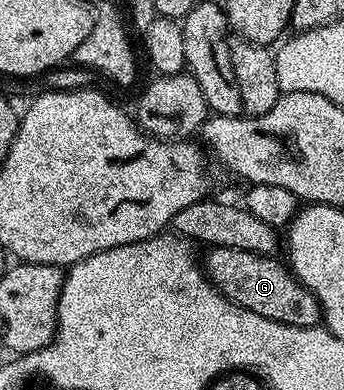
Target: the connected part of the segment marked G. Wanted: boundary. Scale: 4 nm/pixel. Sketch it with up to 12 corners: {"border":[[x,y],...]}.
{"border":[[210,248],[206,279],[277,324],[317,328],[320,302],[283,261]]}

